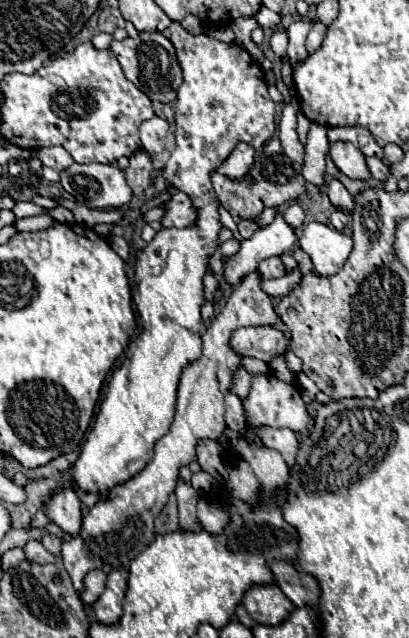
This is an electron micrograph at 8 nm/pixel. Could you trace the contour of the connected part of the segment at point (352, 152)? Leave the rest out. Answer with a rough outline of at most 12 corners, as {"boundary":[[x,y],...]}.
{"boundary":[[330,144],[336,168],[368,180],[366,156],[354,144]]}

